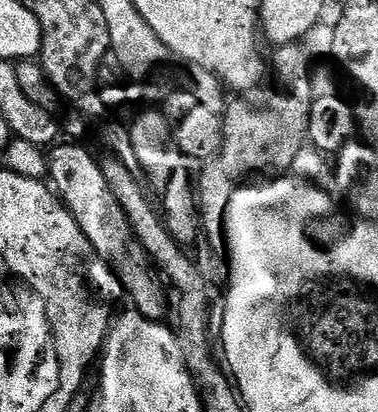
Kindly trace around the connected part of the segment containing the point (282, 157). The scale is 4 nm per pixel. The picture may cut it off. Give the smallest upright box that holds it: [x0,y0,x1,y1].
[196,43,315,272]

